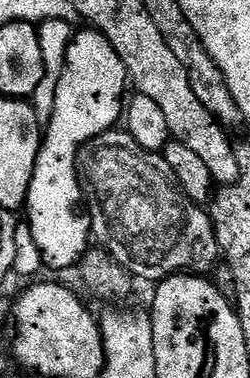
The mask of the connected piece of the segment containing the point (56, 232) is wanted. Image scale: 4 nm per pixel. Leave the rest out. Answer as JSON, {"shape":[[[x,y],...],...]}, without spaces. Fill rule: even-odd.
{"shape":[[[75,31],[67,48],[66,65],[56,88],[55,109],[52,110],[49,124],[44,128],[42,149],[36,158],[36,170],[32,174],[32,186],[28,190],[24,209],[25,215],[30,215],[28,231],[36,238],[36,246],[40,246],[42,263],[47,269],[70,268],[73,264],[75,267],[91,247],[90,214],[78,177],[78,152],[92,138],[111,131],[117,125],[114,124],[117,120],[119,123],[124,112],[124,97],[128,92],[126,67],[124,62],[120,62],[120,54],[112,50],[112,42],[108,42],[108,38],[104,38],[100,31],[85,31]]]}

